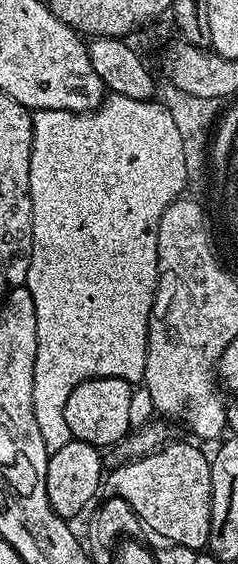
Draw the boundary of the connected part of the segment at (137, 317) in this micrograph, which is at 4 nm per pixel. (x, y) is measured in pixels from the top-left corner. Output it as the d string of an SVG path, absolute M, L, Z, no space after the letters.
M108 92L96 109L88 113L37 109L34 110L31 122L33 123L33 151L29 163L29 191L33 215L33 247L25 288L29 291L29 295L33 295L33 307L37 315L37 359L33 363L33 416L37 418L37 428L41 430L41 439L45 443L48 454L53 454L61 451L65 443L73 440L69 423L65 423L65 399L69 399L81 383L96 379L128 383L134 383L134 381L139 383L143 380L147 354L147 324L159 282L157 227L161 223L161 215L165 213L165 207L179 200L186 190L183 188L189 181L189 174L185 171L185 154L180 132L177 131L172 116L155 99L142 101Z

